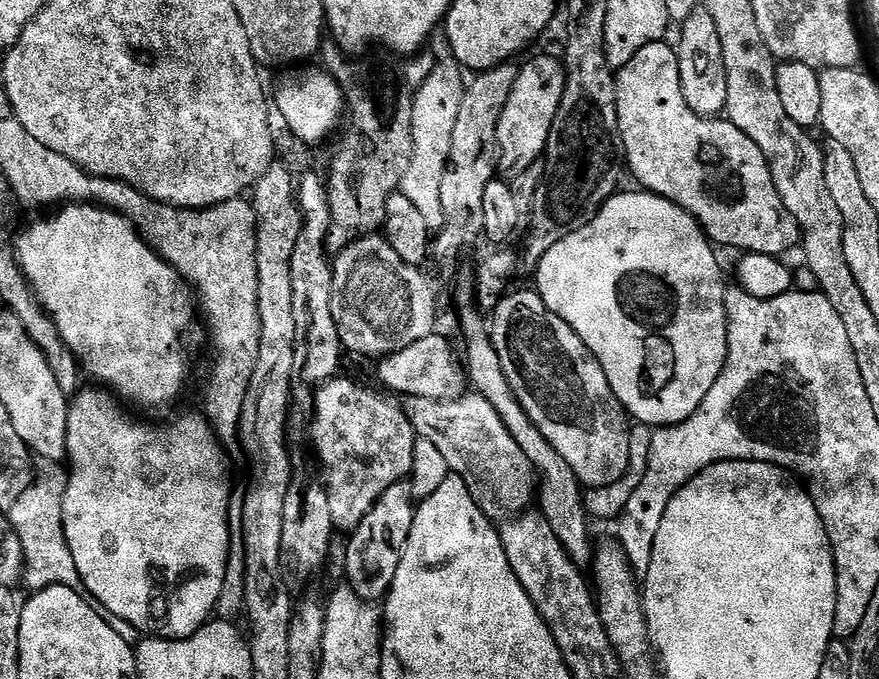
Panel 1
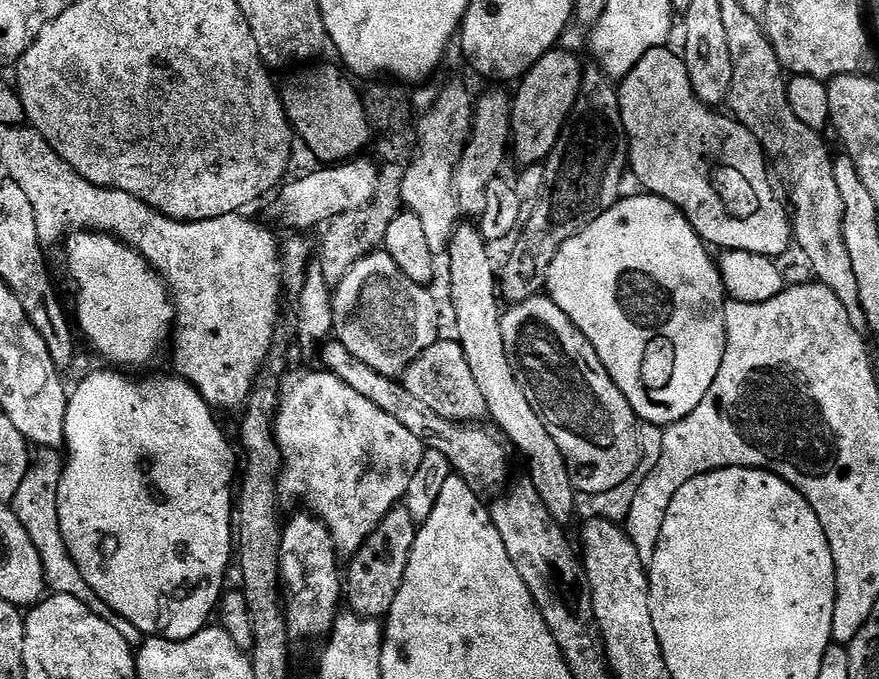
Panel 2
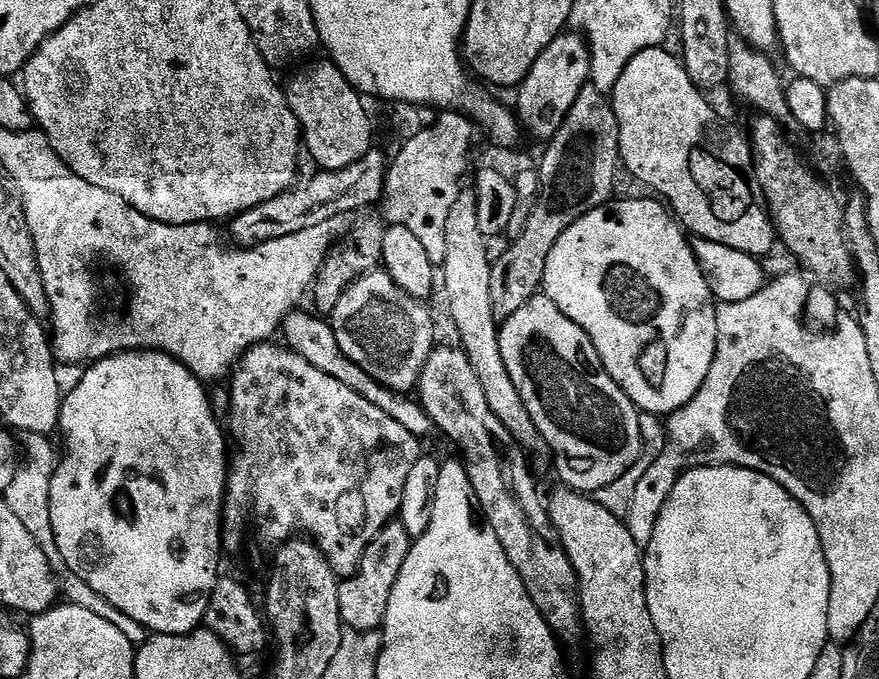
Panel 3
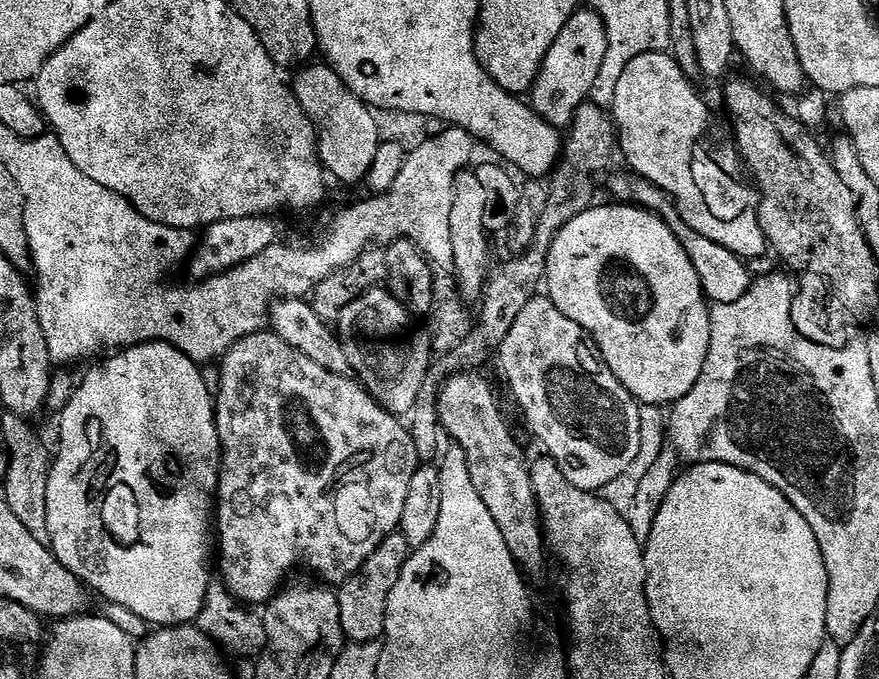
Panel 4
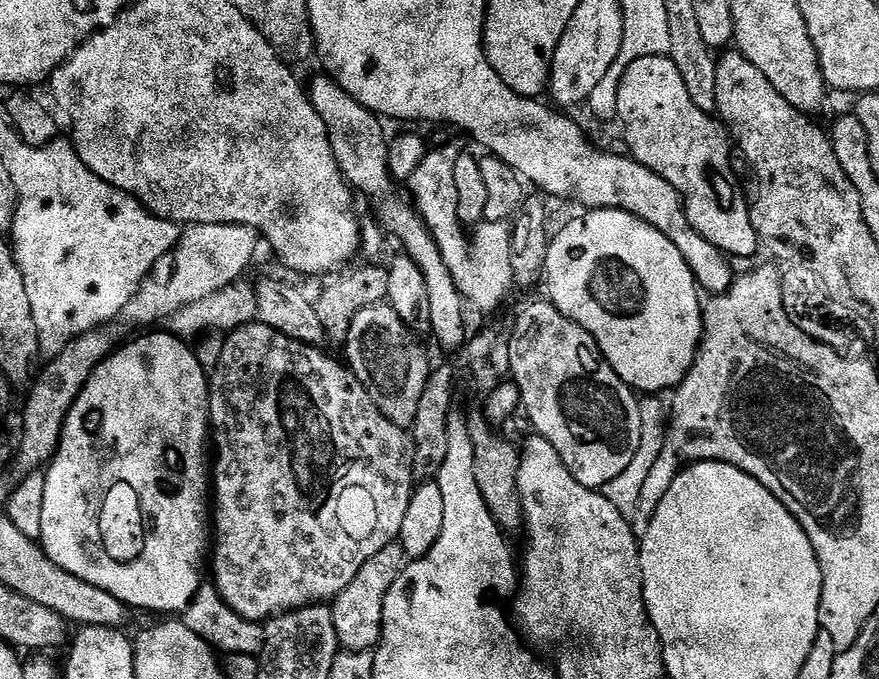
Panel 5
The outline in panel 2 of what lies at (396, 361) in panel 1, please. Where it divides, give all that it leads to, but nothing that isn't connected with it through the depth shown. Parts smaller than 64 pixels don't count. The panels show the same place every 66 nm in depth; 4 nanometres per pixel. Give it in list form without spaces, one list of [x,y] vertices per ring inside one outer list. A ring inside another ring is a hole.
[[[441,338],[434,346],[421,352],[420,357],[404,369],[402,383],[410,394],[414,394],[414,398],[418,398],[418,402],[430,406],[434,414],[447,420],[480,422],[488,416],[486,400],[479,393],[474,374],[470,374],[470,366],[462,354],[462,346],[455,339]]]

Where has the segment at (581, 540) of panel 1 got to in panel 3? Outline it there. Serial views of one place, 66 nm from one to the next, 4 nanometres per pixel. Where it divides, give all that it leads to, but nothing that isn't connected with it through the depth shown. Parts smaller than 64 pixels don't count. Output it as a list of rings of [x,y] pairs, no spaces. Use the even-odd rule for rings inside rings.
[[[461,191],[456,197],[454,206],[450,206],[450,218],[446,218],[446,258],[442,265],[442,292],[448,295],[448,312],[456,323],[456,332],[460,335],[459,347],[468,355],[470,366],[474,366],[474,374],[478,374],[478,382],[486,390],[486,400],[490,402],[490,410],[498,417],[498,422],[510,430],[513,440],[525,450],[545,447],[538,426],[530,418],[526,410],[526,402],[522,402],[522,394],[510,379],[510,370],[506,370],[506,362],[502,362],[500,353],[500,330],[498,318],[494,314],[494,302],[490,302],[490,274],[493,261],[488,260],[488,240],[482,227],[480,202],[475,191]]]

